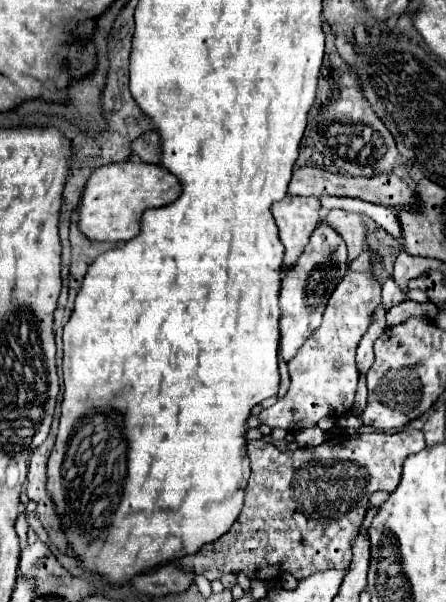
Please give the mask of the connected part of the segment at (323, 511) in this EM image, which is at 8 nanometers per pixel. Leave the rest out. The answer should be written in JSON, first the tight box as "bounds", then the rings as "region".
{"bounds":[179,429,425,581],"region":[[[403,429],[403,431],[395,433],[395,435],[385,435],[385,433],[357,433],[357,435],[349,437],[349,439],[347,439],[347,435],[335,435],[335,437],[327,439],[325,443],[321,443],[317,447],[305,447],[305,449],[295,449],[295,451],[289,451],[289,449],[287,451],[281,451],[279,447],[275,447],[275,445],[263,441],[263,439],[249,441],[247,443],[247,455],[251,459],[251,477],[249,477],[249,485],[245,489],[245,503],[243,503],[243,509],[241,509],[239,517],[237,517],[237,521],[233,523],[233,527],[223,537],[219,537],[213,543],[203,545],[197,553],[185,555],[179,561],[181,561],[183,567],[187,567],[187,569],[191,569],[195,573],[205,575],[209,581],[219,579],[223,573],[237,573],[237,571],[243,571],[249,579],[263,579],[263,577],[275,577],[275,579],[279,579],[279,575],[285,573],[285,571],[289,571],[297,579],[303,579],[303,577],[309,577],[311,573],[325,571],[325,569],[347,569],[351,565],[351,557],[353,557],[351,543],[353,543],[353,539],[359,533],[361,521],[363,521],[365,511],[367,511],[369,495],[373,495],[375,491],[387,491],[387,493],[391,493],[395,489],[395,485],[399,483],[401,467],[403,467],[403,461],[407,457],[407,453],[417,453],[423,447],[425,447],[425,439],[423,439],[423,431],[419,431],[419,429]]]}

